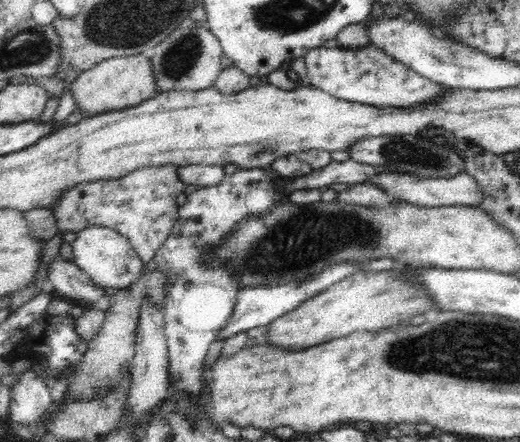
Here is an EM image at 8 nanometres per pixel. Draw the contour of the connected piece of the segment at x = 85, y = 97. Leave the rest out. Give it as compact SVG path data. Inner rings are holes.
M148 54L114 57L99 62L81 72L68 89L76 102L75 110L80 110L84 117L136 106L158 92Z

